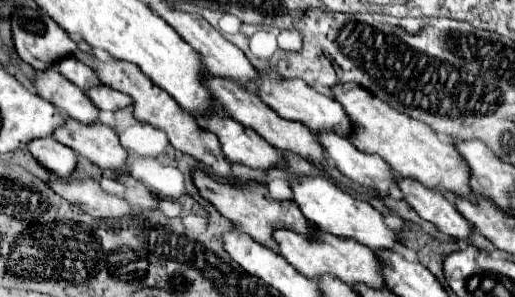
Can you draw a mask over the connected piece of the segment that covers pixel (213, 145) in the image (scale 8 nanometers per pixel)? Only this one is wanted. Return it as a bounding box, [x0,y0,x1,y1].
[75,51,231,179]

